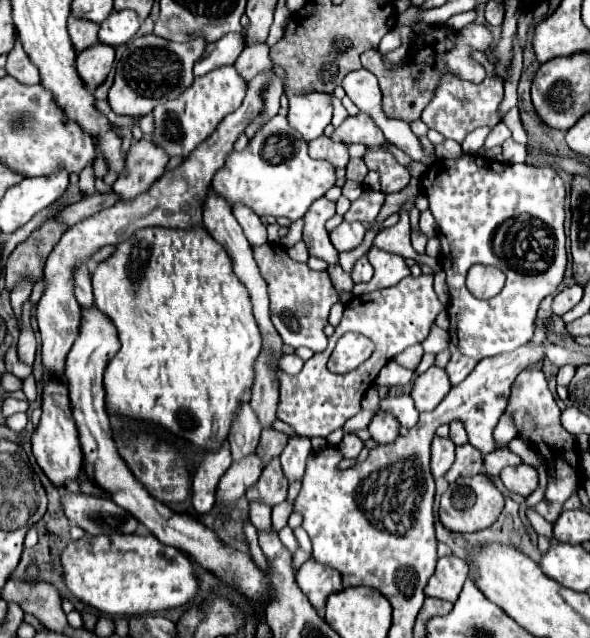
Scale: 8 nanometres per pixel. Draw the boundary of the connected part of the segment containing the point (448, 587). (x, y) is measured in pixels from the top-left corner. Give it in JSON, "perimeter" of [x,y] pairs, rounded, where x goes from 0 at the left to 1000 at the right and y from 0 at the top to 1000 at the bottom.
{"perimeter":[[[771,870],[747,873],[741,879],[737,898],[731,901],[731,908],[720,920],[720,933],[758,939],[758,942],[771,945],[785,923],[792,901],[795,901],[795,886],[788,876],[778,876]]]}

